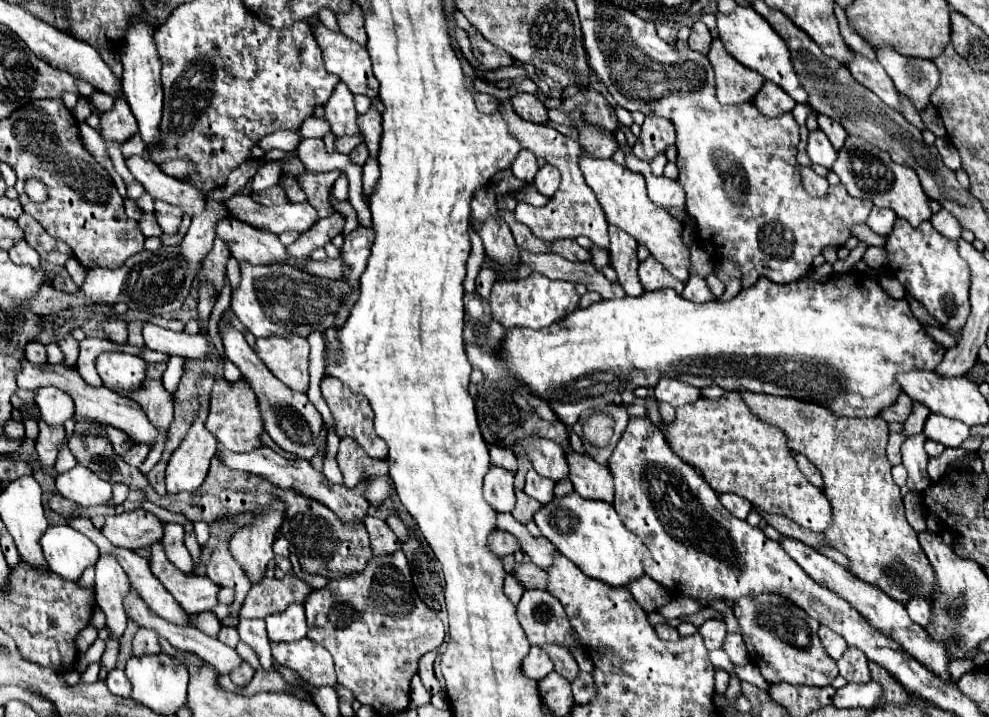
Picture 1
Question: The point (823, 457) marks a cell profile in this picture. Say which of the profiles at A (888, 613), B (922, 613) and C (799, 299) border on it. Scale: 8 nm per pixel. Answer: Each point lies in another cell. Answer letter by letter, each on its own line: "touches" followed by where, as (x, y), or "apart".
A: touches (877, 587)
B: touches (920, 598)
C: touches (809, 401)

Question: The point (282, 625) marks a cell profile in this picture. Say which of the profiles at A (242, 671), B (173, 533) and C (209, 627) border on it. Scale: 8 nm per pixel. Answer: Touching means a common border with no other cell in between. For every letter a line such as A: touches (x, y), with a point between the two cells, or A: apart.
A: apart
B: apart
C: apart

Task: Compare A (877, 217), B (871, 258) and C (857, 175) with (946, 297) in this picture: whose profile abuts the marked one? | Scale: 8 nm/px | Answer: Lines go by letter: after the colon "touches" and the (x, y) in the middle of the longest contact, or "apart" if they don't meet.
A: touches (893, 226)
B: touches (886, 256)
C: touches (910, 223)

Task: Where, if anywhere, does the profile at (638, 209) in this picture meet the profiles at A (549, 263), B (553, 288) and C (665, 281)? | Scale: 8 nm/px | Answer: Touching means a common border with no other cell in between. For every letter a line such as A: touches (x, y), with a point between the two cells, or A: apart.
A: apart
B: apart
C: touches (667, 269)

